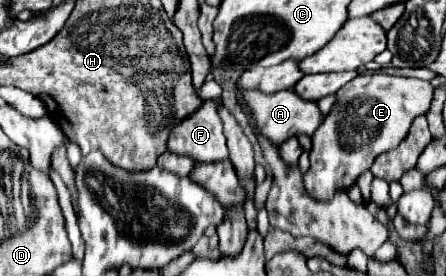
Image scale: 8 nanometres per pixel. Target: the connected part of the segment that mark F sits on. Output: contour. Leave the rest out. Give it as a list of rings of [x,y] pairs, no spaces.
[[[222,100],[204,102],[194,114],[180,120],[168,136],[168,150],[188,154],[200,162],[220,162],[228,158],[228,146],[218,114]]]

